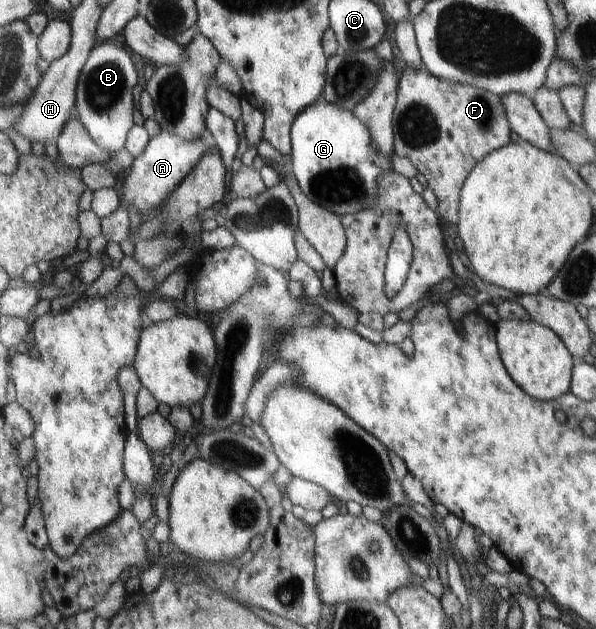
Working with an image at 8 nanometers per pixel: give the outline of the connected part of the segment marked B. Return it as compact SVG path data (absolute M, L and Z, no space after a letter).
M108 40L94 46L78 80L76 108L90 135L102 149L111 154L115 155L125 148L128 134L136 125L134 113L138 106L132 95L136 85L138 71L128 48L119 47Z

